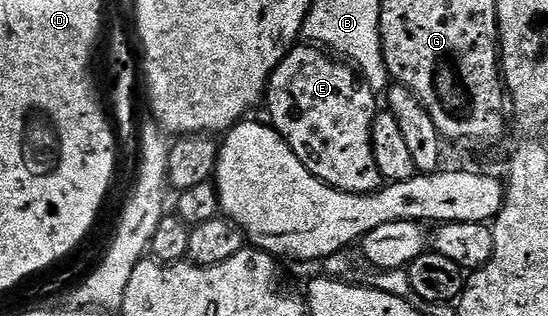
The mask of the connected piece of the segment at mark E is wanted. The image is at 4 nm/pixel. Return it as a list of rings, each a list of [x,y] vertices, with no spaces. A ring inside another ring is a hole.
[[[297,45],[268,78],[267,118],[284,138],[286,145],[294,149],[294,157],[298,157],[298,161],[302,161],[302,165],[306,165],[306,169],[318,177],[318,181],[346,193],[368,195],[372,191],[379,191],[382,186],[378,161],[374,161],[372,148],[372,126],[378,114],[376,99],[377,92],[372,91],[370,85],[347,62],[315,45]]]

